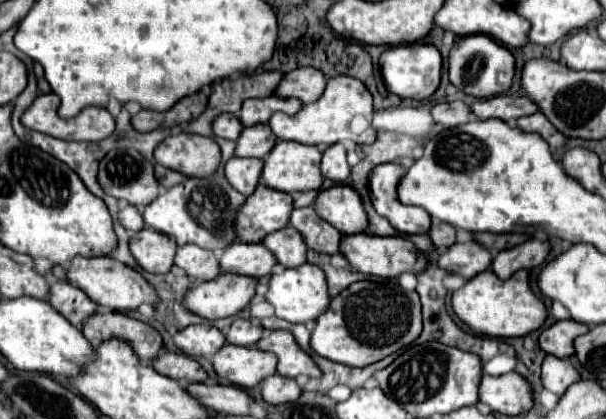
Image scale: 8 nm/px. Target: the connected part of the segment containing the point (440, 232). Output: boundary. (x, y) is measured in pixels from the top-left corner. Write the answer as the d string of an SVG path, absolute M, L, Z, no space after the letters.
M440 220L432 222L432 228L430 228L428 236L430 236L432 244L436 248L440 248L440 250L444 250L444 248L448 248L448 246L452 246L456 242L456 230L450 224L444 224Z

